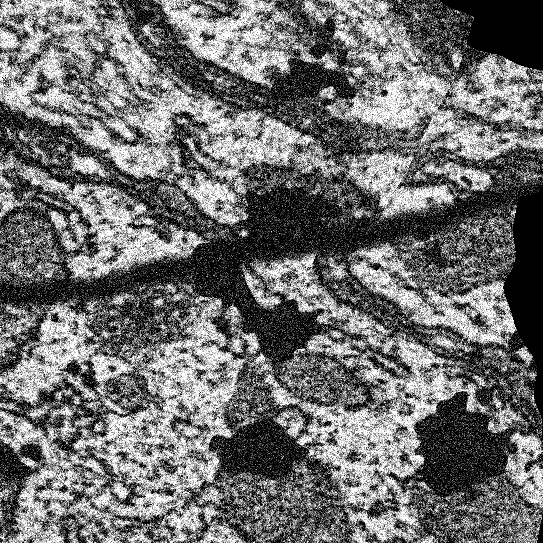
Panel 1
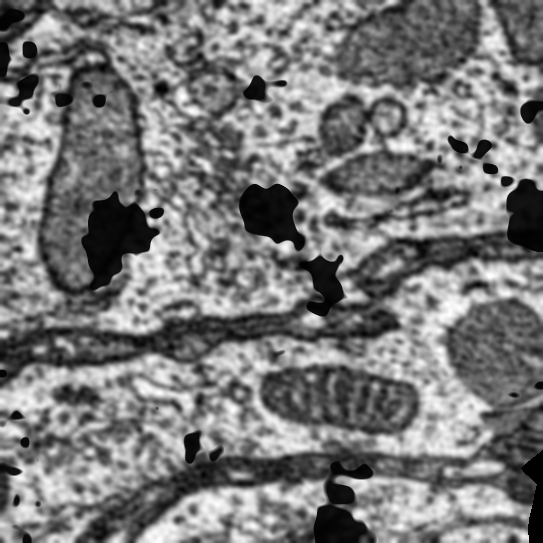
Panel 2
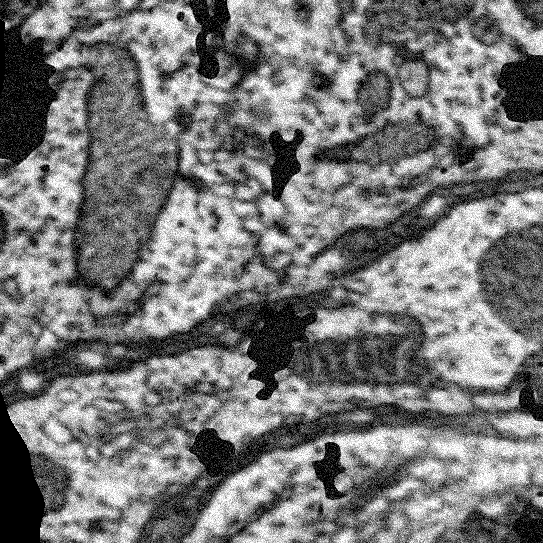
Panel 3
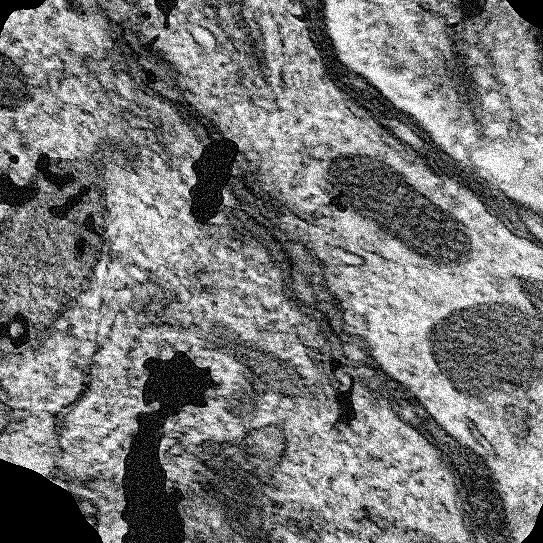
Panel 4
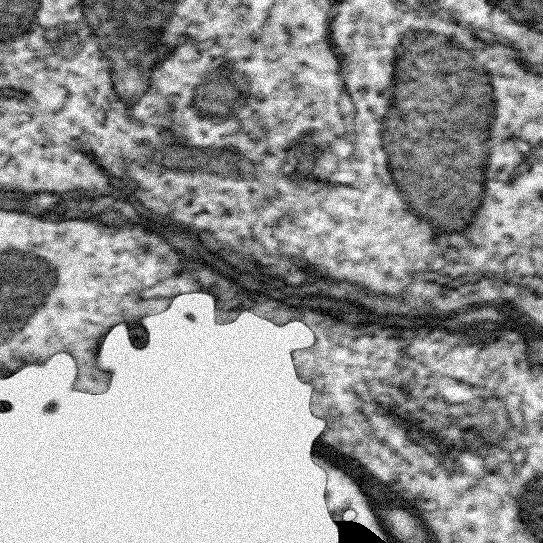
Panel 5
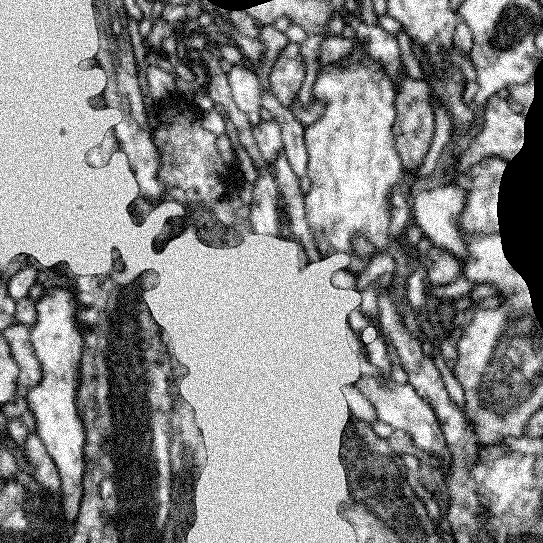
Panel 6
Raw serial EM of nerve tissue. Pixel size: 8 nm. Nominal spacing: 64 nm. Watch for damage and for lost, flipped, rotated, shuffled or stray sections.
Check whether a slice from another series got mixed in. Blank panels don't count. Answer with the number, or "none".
6

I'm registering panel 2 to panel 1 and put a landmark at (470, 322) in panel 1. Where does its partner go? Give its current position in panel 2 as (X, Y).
(539, 280)

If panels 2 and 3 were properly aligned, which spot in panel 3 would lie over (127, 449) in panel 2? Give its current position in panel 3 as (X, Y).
(179, 442)

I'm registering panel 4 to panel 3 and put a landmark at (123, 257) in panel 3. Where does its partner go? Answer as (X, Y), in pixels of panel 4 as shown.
(137, 161)

